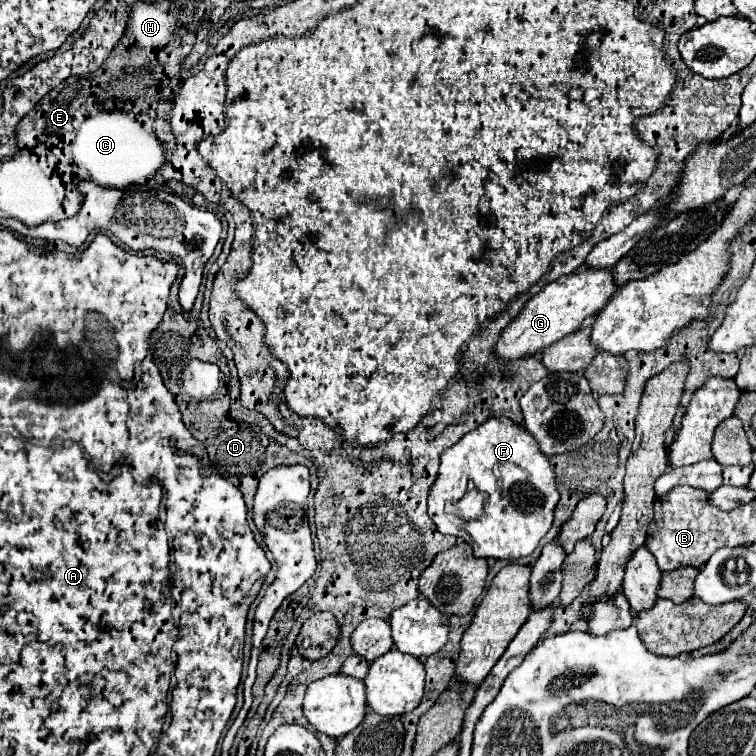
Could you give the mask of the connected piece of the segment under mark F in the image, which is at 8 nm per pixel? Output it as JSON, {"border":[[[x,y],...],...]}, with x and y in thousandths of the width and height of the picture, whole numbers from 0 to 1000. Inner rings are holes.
{"border":[[[648,552],[646,557],[640,557],[627,570],[616,573],[606,586],[601,586],[595,594],[590,594],[585,599],[579,631],[566,652],[566,681],[577,692],[582,705],[601,708],[601,710],[622,718],[630,737],[643,737],[643,739],[653,737],[653,739],[683,742],[688,737],[701,734],[709,726],[712,716],[725,705],[725,700],[730,694],[730,684],[733,684],[730,679],[733,679],[738,660],[741,660],[741,655],[735,649],[733,623],[728,620],[725,604],[714,599],[709,581],[690,562],[683,562],[669,552]],[[619,634],[627,634],[630,647],[635,647],[646,655],[640,681],[627,689],[611,689],[601,681],[587,679],[590,663],[603,663],[614,655]]]}

